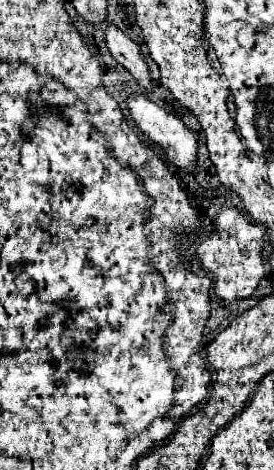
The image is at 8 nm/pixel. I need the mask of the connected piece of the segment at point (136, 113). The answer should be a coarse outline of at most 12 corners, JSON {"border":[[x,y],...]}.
{"border":[[130,94],[136,126],[186,172],[196,168],[198,136],[144,94]]}

